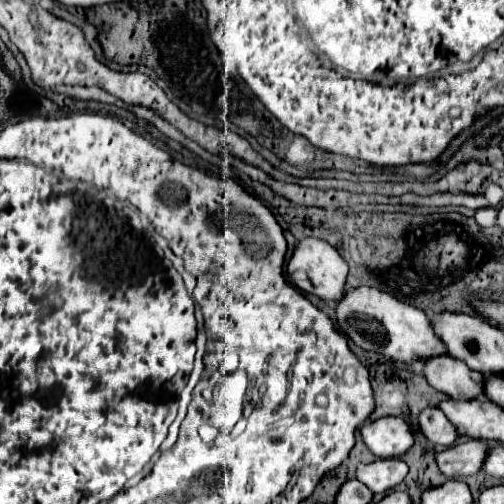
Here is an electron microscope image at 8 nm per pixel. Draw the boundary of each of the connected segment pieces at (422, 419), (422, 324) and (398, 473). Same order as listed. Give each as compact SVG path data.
M425 408L419 414L419 428L425 434L425 438L433 444L451 446L457 438L455 426L451 426L447 416L439 408Z
M359 286L347 290L339 302L335 302L335 316L341 332L351 338L359 348L383 354L391 360L413 362L419 358L431 358L435 354L445 354L443 342L433 334L431 322L427 320L425 312L407 306L407 302L399 302L391 298L391 294L381 292L377 288Z
M385 458L385 460L375 460L371 464L363 464L357 470L357 480L361 480L367 488L373 492L387 492L389 488L397 486L403 482L407 476L409 468L403 460L399 458Z

